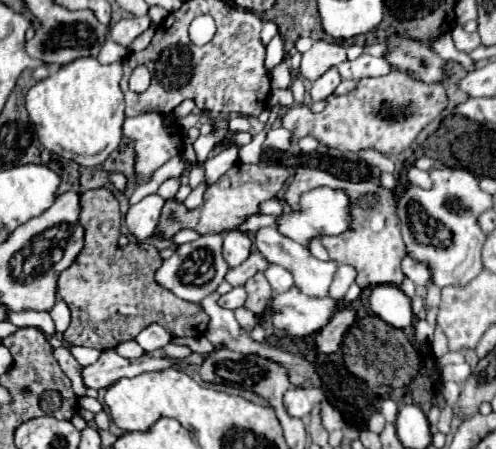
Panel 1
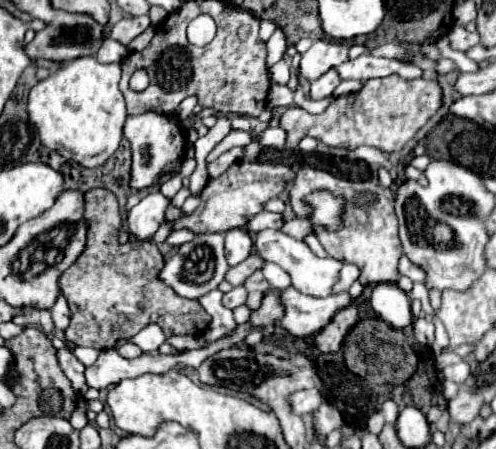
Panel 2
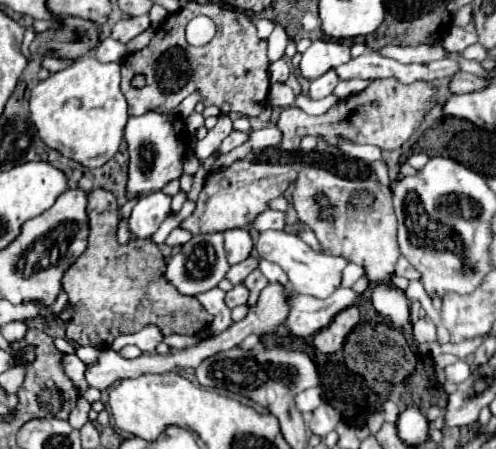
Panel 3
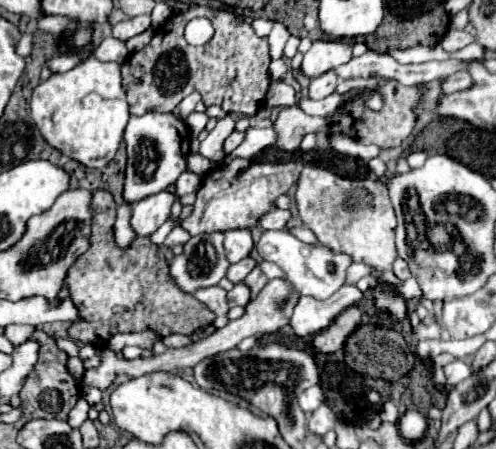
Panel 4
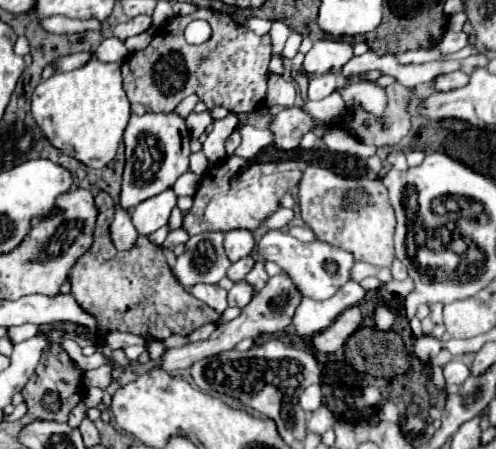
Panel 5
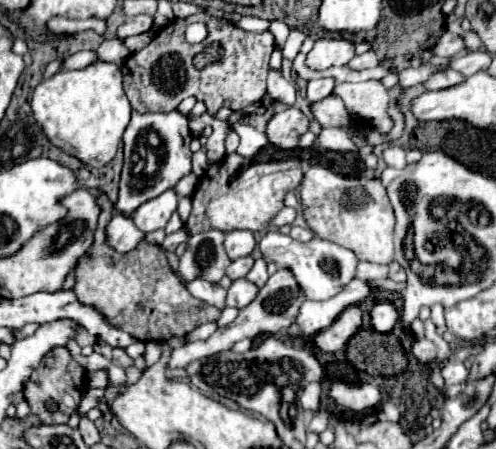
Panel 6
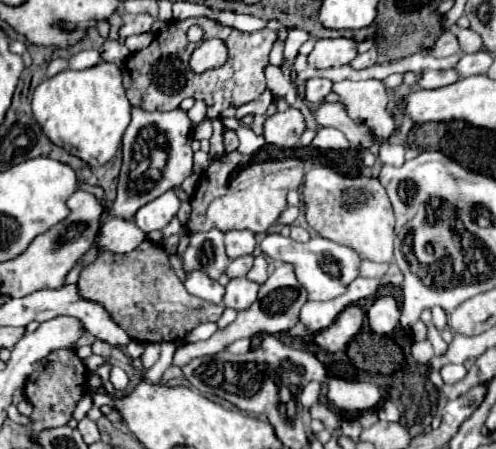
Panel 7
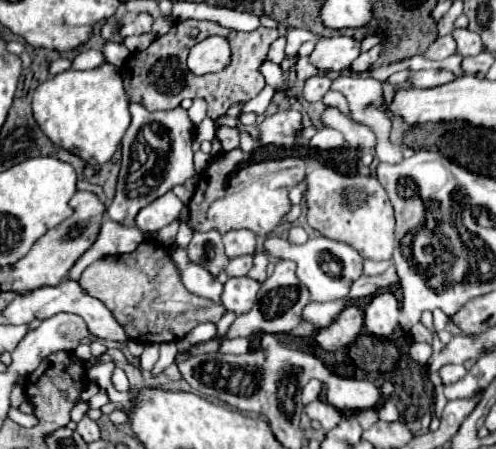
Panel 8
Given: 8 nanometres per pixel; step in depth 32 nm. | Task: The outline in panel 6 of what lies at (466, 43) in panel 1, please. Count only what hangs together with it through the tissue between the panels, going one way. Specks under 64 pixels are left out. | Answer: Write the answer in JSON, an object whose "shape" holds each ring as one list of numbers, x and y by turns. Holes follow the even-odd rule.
{"shape":[[444,32,440,36,440,40,436,42,436,46,432,48,436,56,444,56,444,58,450,58,454,56,456,52,460,52,464,48,464,40,460,40,460,34,452,34,452,32]]}

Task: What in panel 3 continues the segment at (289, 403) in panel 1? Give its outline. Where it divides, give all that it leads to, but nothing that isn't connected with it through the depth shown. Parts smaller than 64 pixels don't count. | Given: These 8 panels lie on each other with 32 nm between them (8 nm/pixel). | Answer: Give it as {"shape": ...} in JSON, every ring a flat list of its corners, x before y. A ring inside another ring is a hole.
{"shape":[[308,388,300,394,296,394,296,408,302,414,310,414,322,404,322,400,324,400,324,396,322,396,320,388]]}

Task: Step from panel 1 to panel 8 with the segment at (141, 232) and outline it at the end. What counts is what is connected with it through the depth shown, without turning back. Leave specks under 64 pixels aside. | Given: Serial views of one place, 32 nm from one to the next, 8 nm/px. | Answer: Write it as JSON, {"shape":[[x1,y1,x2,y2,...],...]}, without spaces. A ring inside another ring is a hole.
{"shape":[[170,190,138,212,136,226,144,232,158,232,160,228,168,226,172,220,178,218,182,206,184,204,180,202,180,198]]}

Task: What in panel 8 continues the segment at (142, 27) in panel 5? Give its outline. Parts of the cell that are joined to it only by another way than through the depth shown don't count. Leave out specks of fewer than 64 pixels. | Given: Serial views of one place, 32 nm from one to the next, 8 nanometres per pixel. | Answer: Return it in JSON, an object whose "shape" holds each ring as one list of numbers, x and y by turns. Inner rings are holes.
{"shape":[[138,14,134,18,130,18,122,28,120,28,120,36,126,38,126,36,134,36,134,34,144,34,144,32,150,32,152,28,152,16,150,14]]}

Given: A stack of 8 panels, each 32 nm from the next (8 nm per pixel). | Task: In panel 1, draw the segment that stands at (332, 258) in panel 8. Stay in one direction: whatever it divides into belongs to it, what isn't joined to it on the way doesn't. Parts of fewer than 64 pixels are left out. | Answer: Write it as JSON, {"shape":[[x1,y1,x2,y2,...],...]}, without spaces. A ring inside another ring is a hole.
{"shape":[[260,228,256,232,256,248,272,262,272,264,278,264,286,270,292,272,294,280,296,280,296,288,300,288,306,296,312,296,312,298,326,298,328,296,328,286,332,282,332,276,336,272,336,262,322,262,318,258,314,258,310,254,308,248,304,248,302,244,290,240,290,238,284,238,276,228]]}

